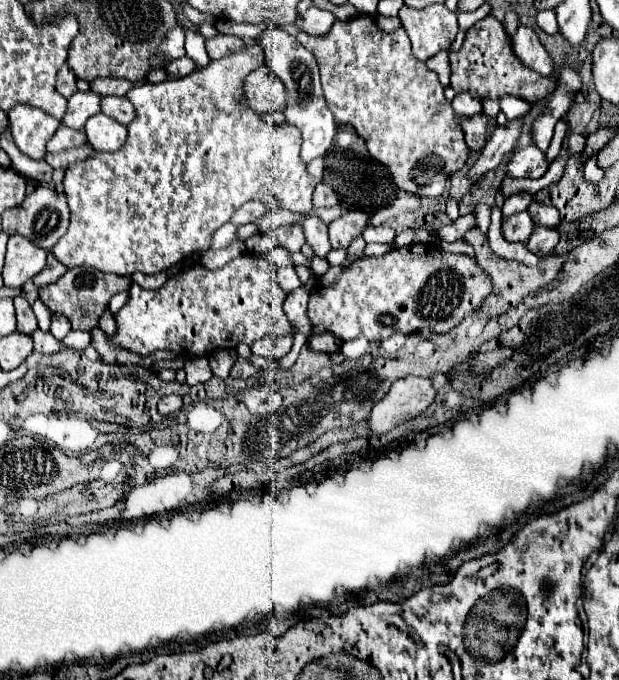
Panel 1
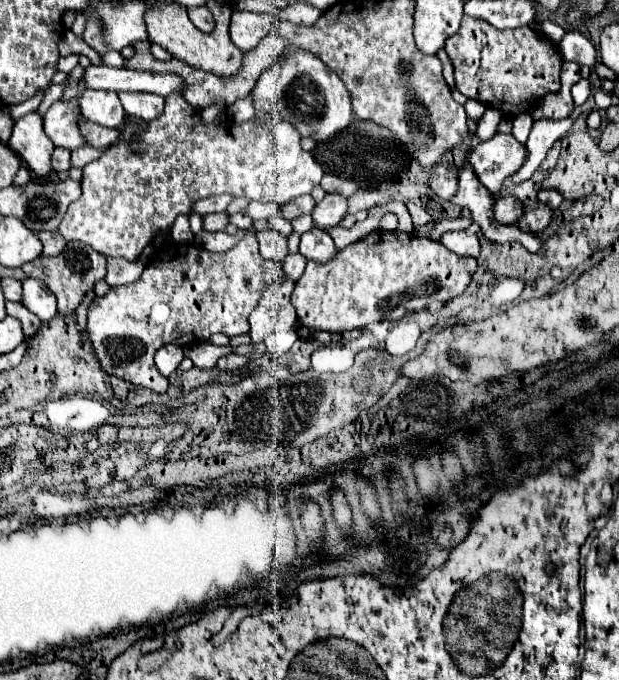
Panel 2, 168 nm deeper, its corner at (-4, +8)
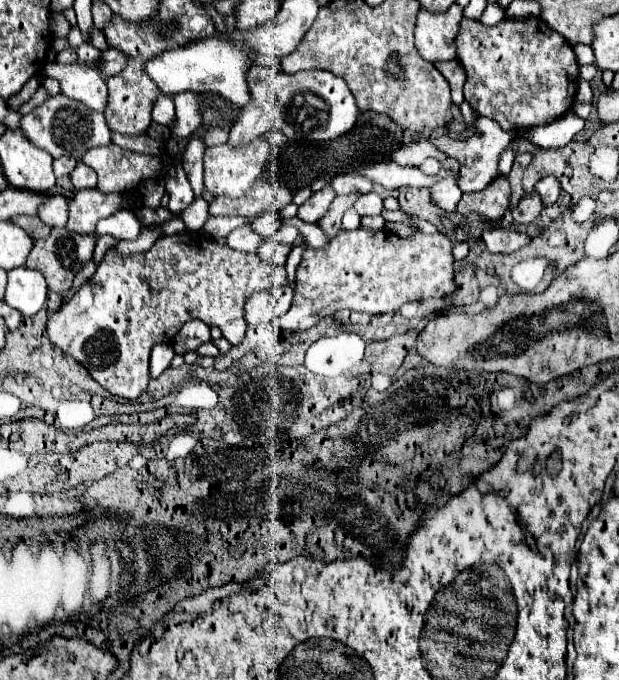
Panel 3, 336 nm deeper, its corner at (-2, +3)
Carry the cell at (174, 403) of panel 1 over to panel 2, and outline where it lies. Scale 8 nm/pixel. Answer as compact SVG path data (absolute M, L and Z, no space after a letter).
M253 235L245 237L237 247L225 253L213 253L199 245L173 245L169 249L157 251L151 257L139 281L127 287L111 287L105 297L95 297L89 307L87 335L93 343L95 355L101 361L101 367L107 373L165 395L169 381L157 371L153 363L155 353L167 343L189 347L189 343L209 341L209 337L215 333L223 333L227 337L249 333L249 313L255 309L255 303L259 303L263 287L279 279L285 279L281 263L265 259L259 253L257 239Z

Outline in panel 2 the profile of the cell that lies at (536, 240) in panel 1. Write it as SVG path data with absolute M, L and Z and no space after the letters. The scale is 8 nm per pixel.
M535 203L535 207L531 211L525 211L523 217L517 221L517 227L523 231L531 231L531 233L539 233L543 229L547 229L551 223L551 209L543 203Z

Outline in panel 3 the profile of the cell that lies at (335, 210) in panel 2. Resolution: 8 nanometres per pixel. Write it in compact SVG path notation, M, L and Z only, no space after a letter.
M329 184L323 186L319 192L313 192L307 202L299 206L297 218L301 218L303 222L317 222L327 212L333 198L335 198L333 188L329 188Z

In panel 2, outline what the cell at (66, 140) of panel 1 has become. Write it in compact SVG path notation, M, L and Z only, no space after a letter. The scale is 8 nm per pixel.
M57 101L45 115L43 115L43 127L47 137L55 143L55 147L65 147L65 149L77 149L85 141L79 135L75 117L77 117L79 103L67 103L67 101Z

